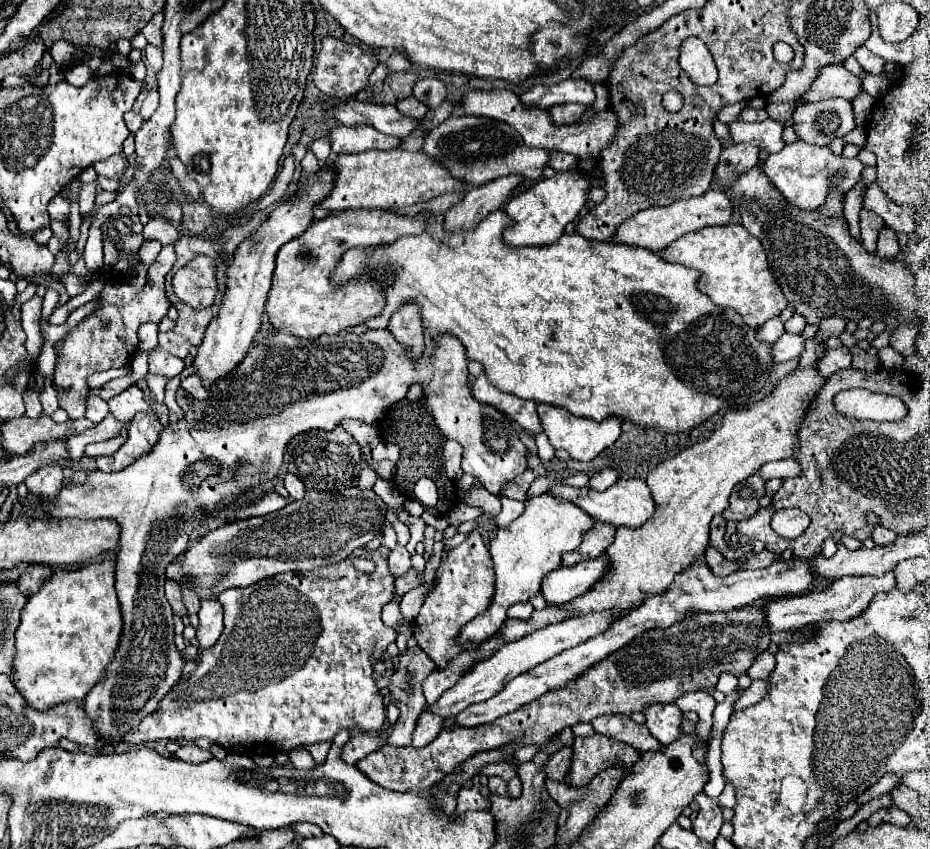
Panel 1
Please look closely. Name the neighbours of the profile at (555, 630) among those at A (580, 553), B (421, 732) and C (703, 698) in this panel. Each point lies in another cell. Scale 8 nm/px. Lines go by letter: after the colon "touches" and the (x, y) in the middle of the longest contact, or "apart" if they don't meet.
A: apart
B: touches (435, 713)
C: apart

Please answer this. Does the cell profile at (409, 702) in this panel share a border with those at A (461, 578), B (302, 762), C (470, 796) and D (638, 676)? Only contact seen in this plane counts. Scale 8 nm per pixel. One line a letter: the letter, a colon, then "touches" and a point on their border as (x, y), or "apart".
A: touches (428, 655)
B: apart
C: apart
D: touches (397, 746)

